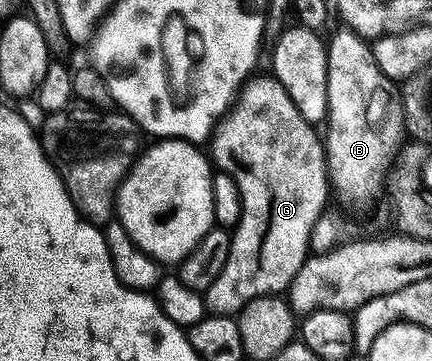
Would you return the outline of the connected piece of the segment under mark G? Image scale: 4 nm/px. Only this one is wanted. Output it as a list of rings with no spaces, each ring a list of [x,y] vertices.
[[[253,76],[246,81],[241,87],[234,103],[225,111],[224,118],[213,128],[211,135],[211,147],[213,146],[213,154],[211,153],[211,162],[220,173],[231,176],[231,180],[235,180],[235,184],[241,193],[241,218],[238,220],[235,229],[231,234],[231,252],[227,256],[227,264],[223,264],[223,272],[219,272],[219,277],[215,279],[215,284],[211,284],[211,288],[203,291],[205,299],[205,309],[209,314],[228,314],[237,316],[241,309],[256,297],[267,297],[269,295],[280,295],[282,292],[288,291],[291,280],[295,276],[295,272],[299,272],[299,268],[305,263],[311,251],[309,241],[311,240],[312,229],[315,228],[316,222],[326,213],[325,201],[330,201],[331,187],[329,185],[329,170],[325,167],[325,144],[320,133],[315,131],[314,123],[303,120],[303,116],[299,112],[299,108],[295,108],[295,104],[291,100],[291,96],[287,96],[287,92],[283,88],[283,84],[279,84],[279,80],[272,76],[266,78],[257,78]]]

